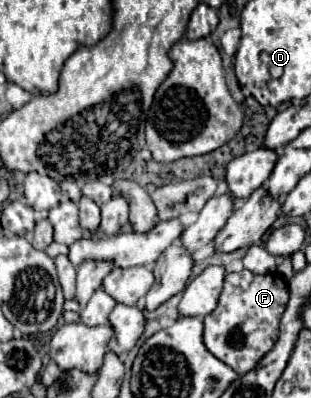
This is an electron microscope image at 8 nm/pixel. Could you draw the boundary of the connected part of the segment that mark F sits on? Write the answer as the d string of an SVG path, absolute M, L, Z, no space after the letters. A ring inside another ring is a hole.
M242 270L238 274L226 274L224 278L224 288L218 298L218 306L214 312L210 312L204 318L204 344L206 348L224 364L228 364L232 370L236 370L240 376L254 370L256 364L274 348L278 340L278 326L280 318L286 310L288 304L288 284L280 274L252 274L250 270Z

